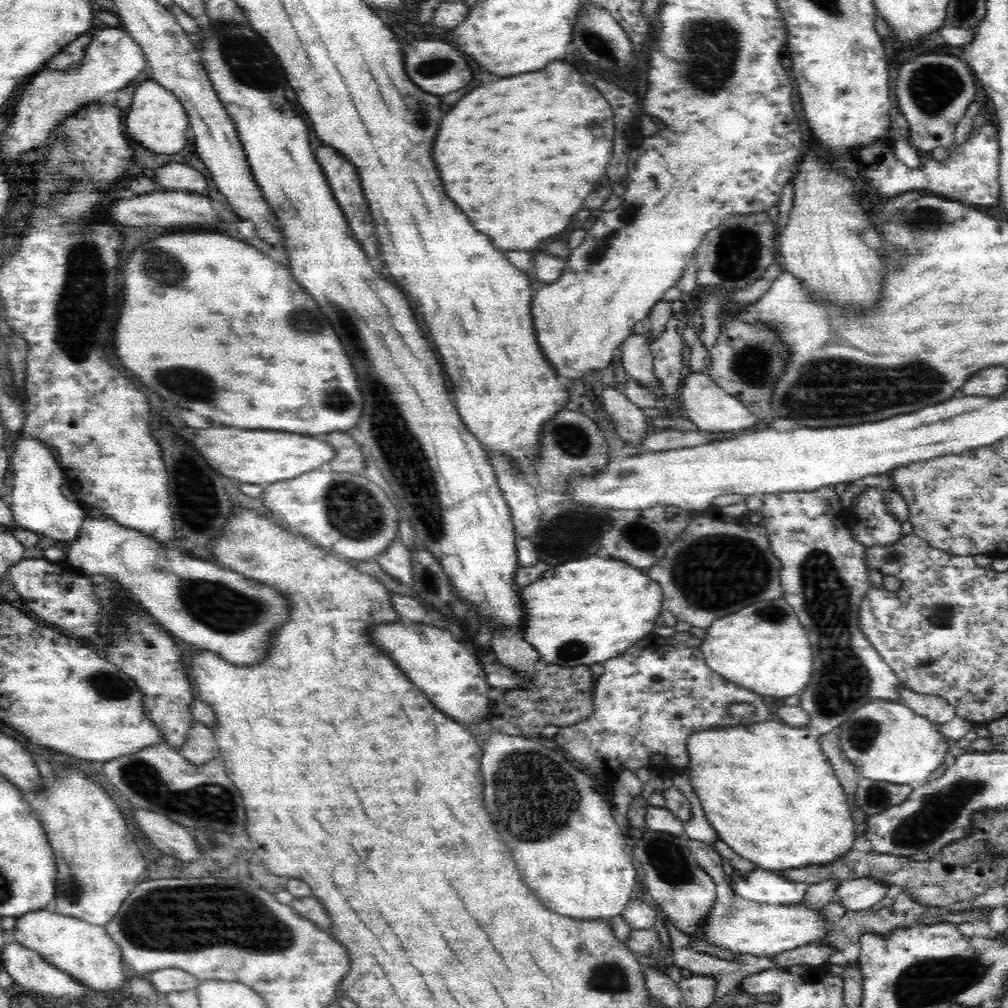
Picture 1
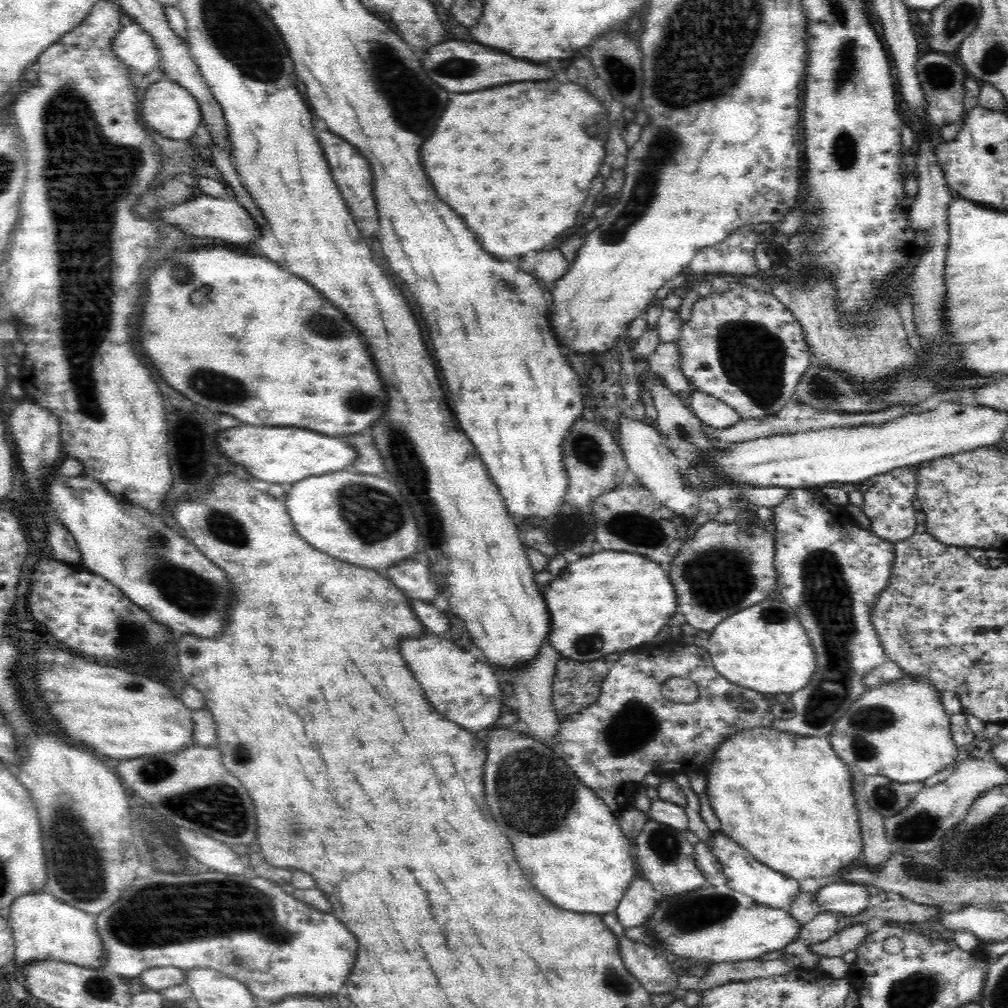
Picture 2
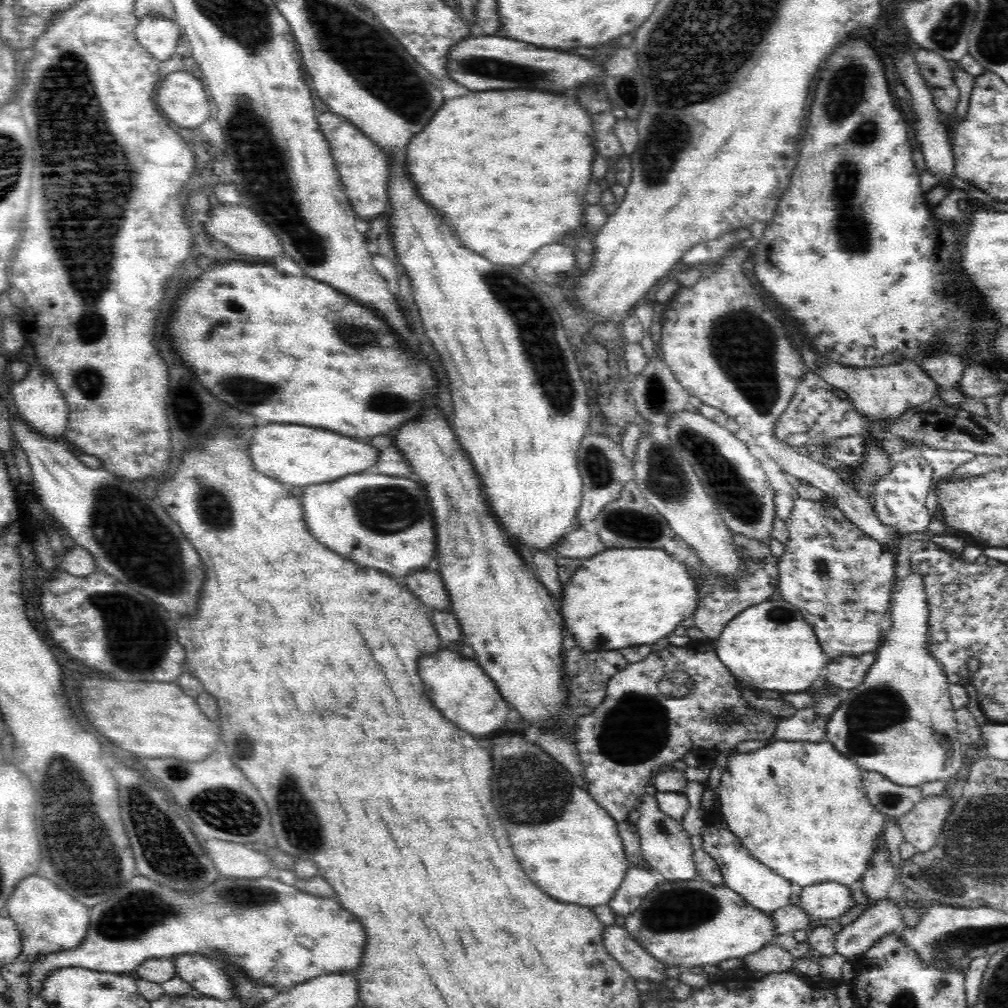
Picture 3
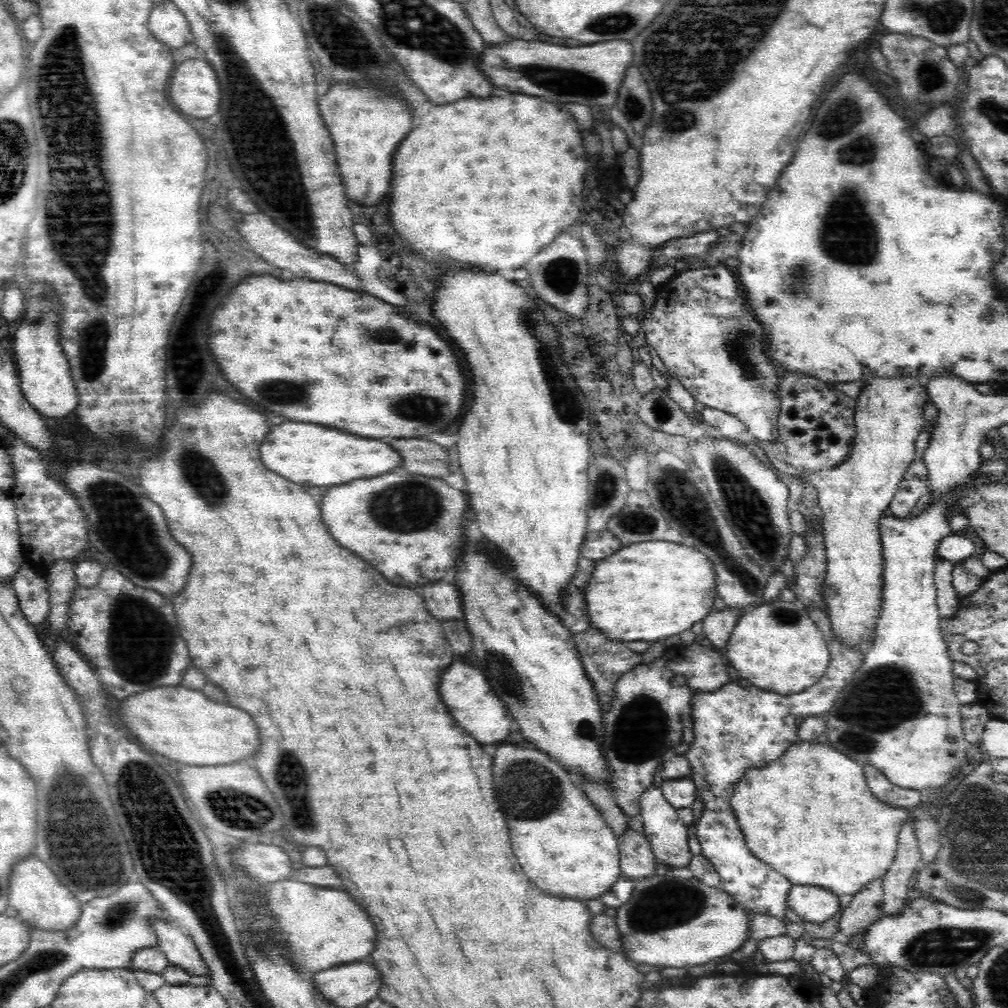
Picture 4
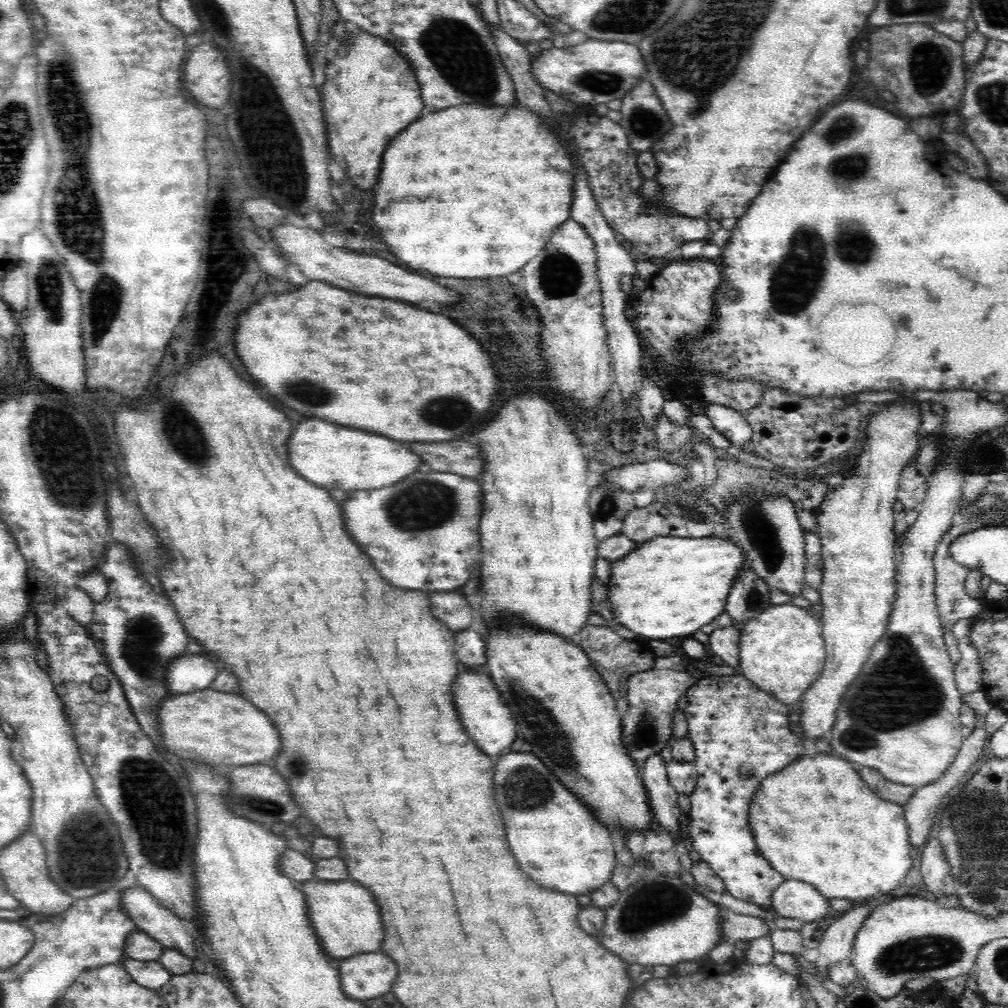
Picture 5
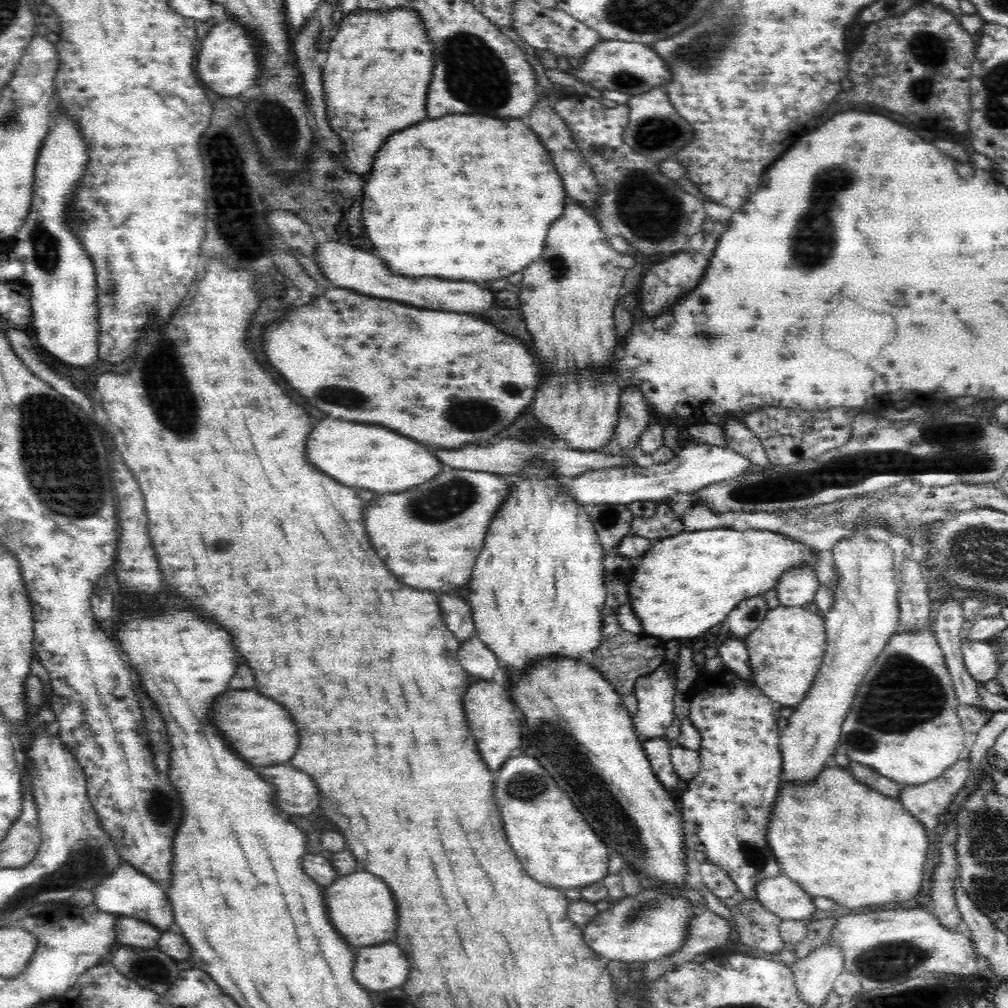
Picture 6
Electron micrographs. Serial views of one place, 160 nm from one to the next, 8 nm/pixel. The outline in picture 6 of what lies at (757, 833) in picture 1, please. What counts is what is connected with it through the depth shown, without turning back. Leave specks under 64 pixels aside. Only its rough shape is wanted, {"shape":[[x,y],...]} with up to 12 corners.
{"shape":[[833,763],[765,838],[812,898],[914,902],[928,831]]}

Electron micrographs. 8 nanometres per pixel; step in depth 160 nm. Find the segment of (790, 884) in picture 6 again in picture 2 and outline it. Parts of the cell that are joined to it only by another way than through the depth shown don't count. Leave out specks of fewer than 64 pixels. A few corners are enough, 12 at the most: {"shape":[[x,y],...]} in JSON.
{"shape":[[860,883],[816,891],[820,912],[853,915],[873,903]]}

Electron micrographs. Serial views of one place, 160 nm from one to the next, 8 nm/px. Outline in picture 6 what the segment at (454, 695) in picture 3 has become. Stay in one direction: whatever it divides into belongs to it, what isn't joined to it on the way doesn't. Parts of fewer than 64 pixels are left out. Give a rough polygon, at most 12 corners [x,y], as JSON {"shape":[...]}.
{"shape":[[497,678],[472,684],[464,710],[492,770],[522,742]]}

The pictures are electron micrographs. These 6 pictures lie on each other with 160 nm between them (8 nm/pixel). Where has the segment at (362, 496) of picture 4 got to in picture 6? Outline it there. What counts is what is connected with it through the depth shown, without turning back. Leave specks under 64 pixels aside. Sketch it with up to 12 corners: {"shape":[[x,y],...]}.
{"shape":[[446,465],[366,508],[402,584],[470,582],[511,482]]}

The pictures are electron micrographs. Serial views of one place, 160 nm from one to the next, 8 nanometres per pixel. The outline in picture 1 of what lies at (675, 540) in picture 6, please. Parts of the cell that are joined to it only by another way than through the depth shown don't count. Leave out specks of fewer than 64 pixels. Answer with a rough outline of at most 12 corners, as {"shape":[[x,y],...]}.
{"shape":[[614,558],[517,592],[542,664],[603,664],[652,633],[660,590]]}

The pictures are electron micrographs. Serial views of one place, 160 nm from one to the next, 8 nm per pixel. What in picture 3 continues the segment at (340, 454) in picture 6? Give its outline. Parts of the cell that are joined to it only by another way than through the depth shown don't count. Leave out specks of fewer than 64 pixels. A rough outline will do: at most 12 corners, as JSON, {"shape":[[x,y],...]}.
{"shape":[[260,426],[258,472],[310,486],[372,470],[380,451],[328,430]]}

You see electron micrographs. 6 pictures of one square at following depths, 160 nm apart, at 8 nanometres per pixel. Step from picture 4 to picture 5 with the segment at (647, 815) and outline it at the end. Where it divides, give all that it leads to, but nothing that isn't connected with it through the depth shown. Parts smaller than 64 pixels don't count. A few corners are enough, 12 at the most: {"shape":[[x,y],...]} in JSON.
{"shape":[[660,754],[640,776],[649,810],[662,830],[678,836],[682,809]]}

